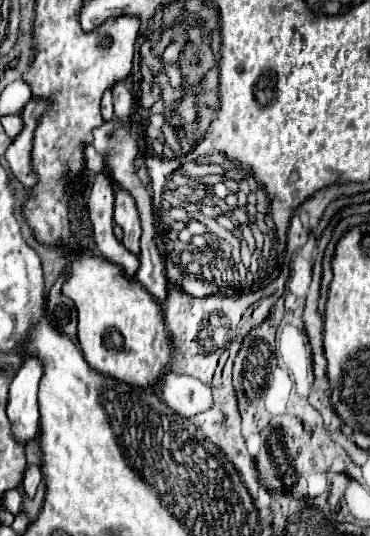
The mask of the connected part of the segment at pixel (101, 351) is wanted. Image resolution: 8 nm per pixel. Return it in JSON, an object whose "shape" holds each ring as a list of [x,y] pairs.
{"shape":[[[94,253],[70,257],[68,277],[62,289],[76,305],[78,343],[90,367],[126,385],[154,389],[168,371],[174,351],[158,301],[138,281],[128,279],[122,267]]]}

